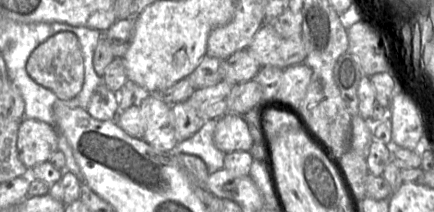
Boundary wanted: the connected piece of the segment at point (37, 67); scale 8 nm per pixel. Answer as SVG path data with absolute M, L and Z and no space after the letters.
M59 32L49 37L31 53L26 71L37 84L52 91L60 100L76 97L84 83L84 59L77 36L72 32Z

